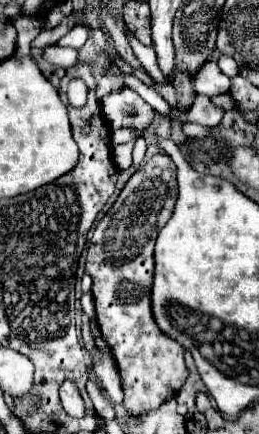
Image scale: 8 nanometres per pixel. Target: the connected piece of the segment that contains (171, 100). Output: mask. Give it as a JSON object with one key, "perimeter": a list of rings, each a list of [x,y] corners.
{"perimeter":[[[155,81],[155,85],[157,85],[157,93],[169,103],[169,107],[171,107],[171,109],[179,109],[179,105],[177,105],[179,101],[177,101],[175,89],[173,89],[171,85],[163,85],[163,83],[157,83],[157,81]]]}

